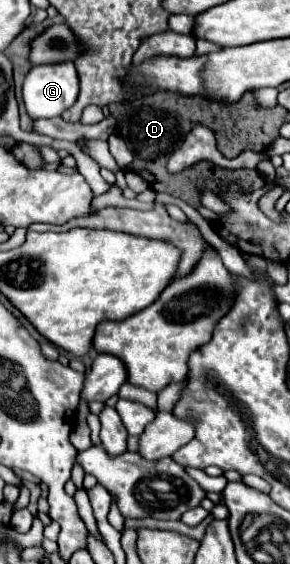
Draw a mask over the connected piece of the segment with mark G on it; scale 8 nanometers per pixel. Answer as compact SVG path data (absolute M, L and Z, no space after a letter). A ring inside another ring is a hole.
M73 63L31 67L23 83L23 103L31 119L59 117L79 95Z

